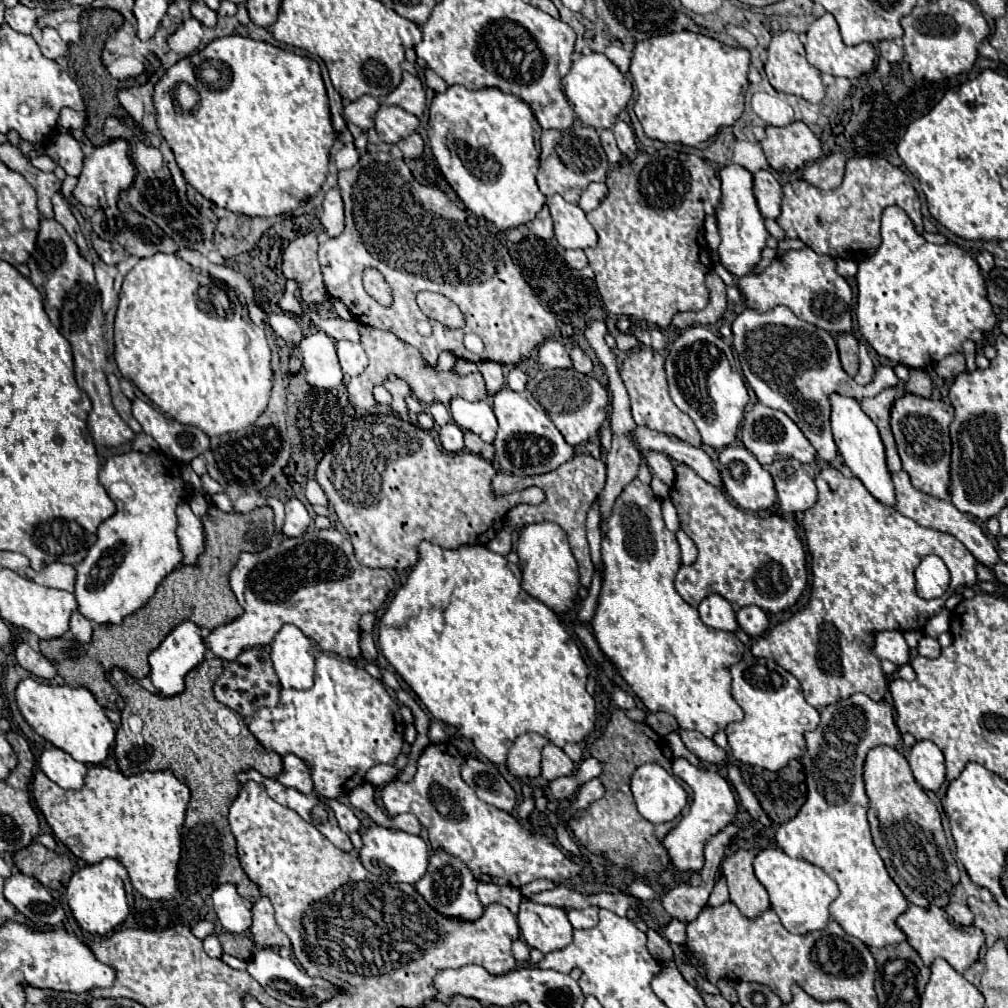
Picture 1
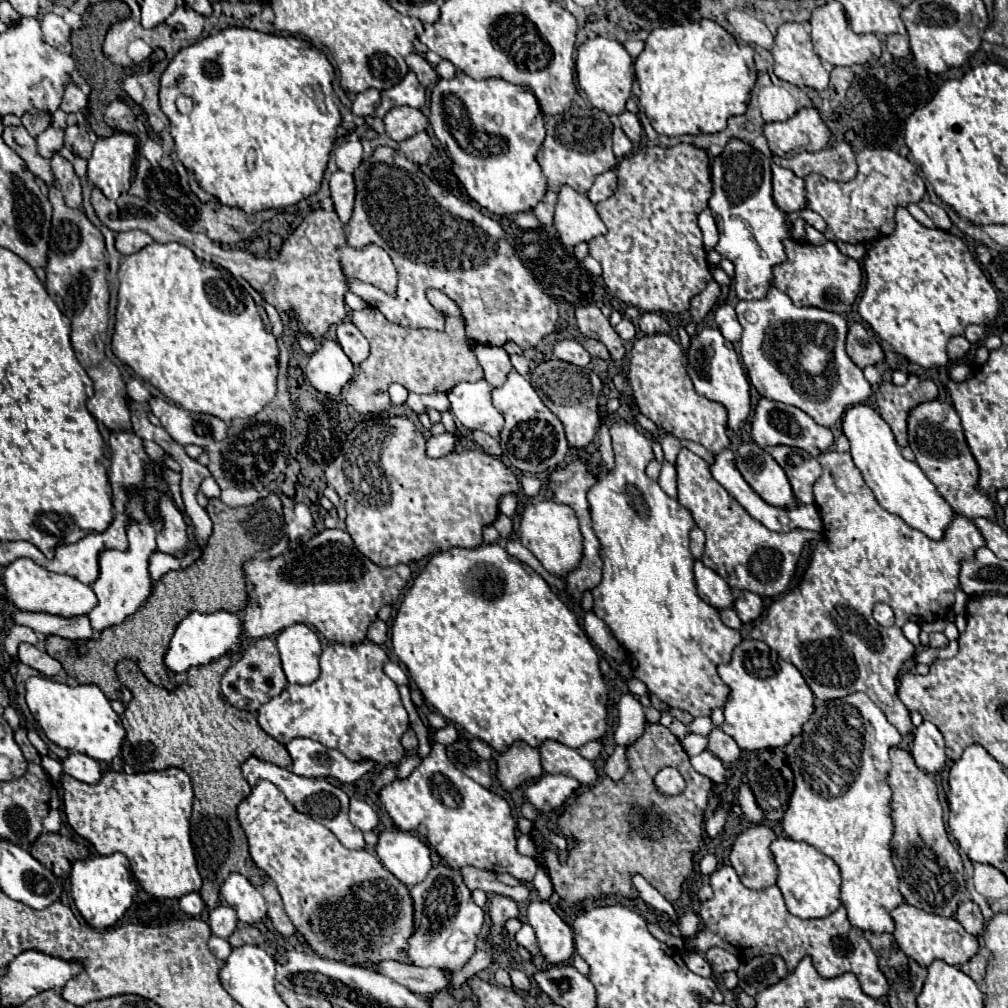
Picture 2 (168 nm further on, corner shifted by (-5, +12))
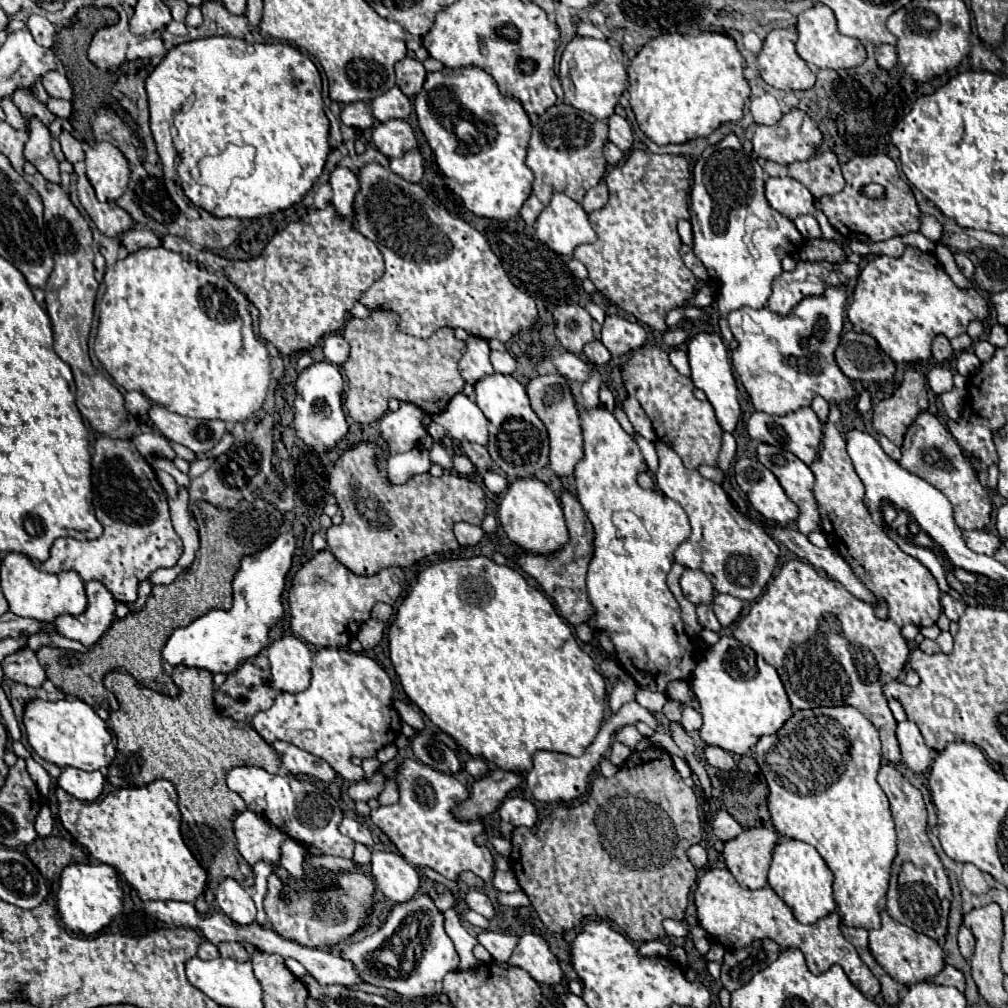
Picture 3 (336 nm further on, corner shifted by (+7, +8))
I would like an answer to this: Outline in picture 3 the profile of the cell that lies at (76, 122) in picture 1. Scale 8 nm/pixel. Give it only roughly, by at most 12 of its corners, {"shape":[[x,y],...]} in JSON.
{"shape":[[46,72],[44,88],[52,98],[72,100],[64,74]]}

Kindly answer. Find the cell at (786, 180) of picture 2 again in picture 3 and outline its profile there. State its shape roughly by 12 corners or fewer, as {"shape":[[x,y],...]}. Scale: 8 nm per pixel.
{"shape":[[768,178],[766,198],[788,218],[824,222],[814,196],[792,178]]}

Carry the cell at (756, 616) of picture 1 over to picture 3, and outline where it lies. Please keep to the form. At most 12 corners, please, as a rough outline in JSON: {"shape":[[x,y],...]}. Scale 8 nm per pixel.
{"shape":[[716,594],[712,610],[722,626],[730,626],[742,602],[730,594]]}

